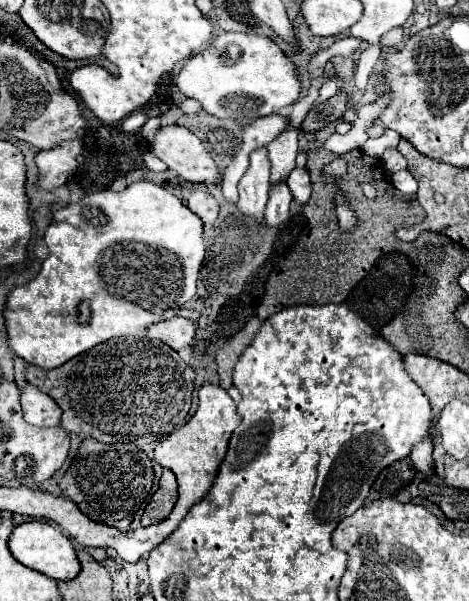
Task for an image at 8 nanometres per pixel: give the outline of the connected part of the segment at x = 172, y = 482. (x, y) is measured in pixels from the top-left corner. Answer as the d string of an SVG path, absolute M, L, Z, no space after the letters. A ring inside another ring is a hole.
M164 469L162 479L160 479L160 487L154 493L154 497L150 499L150 503L142 515L142 525L146 527L146 525L154 525L154 523L164 521L170 515L176 499L178 499L176 477L170 469Z

